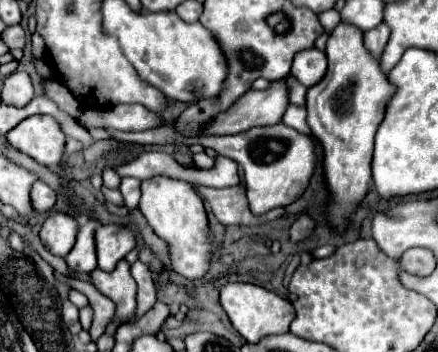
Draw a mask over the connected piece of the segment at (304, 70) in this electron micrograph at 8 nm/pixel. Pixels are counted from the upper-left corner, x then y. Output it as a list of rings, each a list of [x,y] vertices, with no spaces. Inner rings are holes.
[[[311,47],[295,53],[291,75],[305,87],[313,87],[313,83],[321,81],[321,75],[325,75],[325,71],[327,71],[327,59],[323,51]]]

